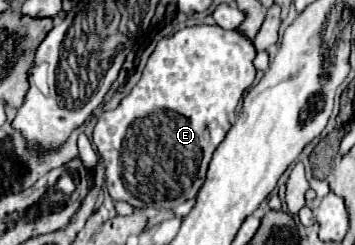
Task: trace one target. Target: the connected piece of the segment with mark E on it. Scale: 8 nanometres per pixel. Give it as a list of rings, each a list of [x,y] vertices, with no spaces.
[[[193,25],[193,27],[185,27],[185,29],[179,29],[175,31],[173,35],[169,37],[163,37],[159,39],[157,47],[153,49],[153,53],[149,55],[147,59],[147,65],[143,69],[143,75],[141,79],[137,81],[137,85],[131,89],[131,93],[119,103],[117,109],[113,111],[105,111],[101,117],[99,117],[99,123],[93,131],[93,143],[99,151],[99,155],[105,159],[105,167],[107,167],[107,191],[111,195],[113,201],[125,201],[137,209],[147,209],[147,207],[153,207],[153,209],[175,209],[177,205],[181,205],[183,201],[187,199],[195,199],[197,197],[197,191],[201,189],[203,181],[205,181],[205,175],[207,175],[207,167],[209,167],[209,161],[211,161],[211,155],[215,153],[215,149],[223,143],[227,131],[231,129],[233,121],[235,121],[235,109],[245,93],[245,89],[253,83],[255,79],[255,73],[257,69],[253,67],[253,59],[255,59],[255,47],[251,43],[249,37],[245,37],[241,31],[233,29],[233,31],[227,31],[227,29],[221,29],[219,25]]]

